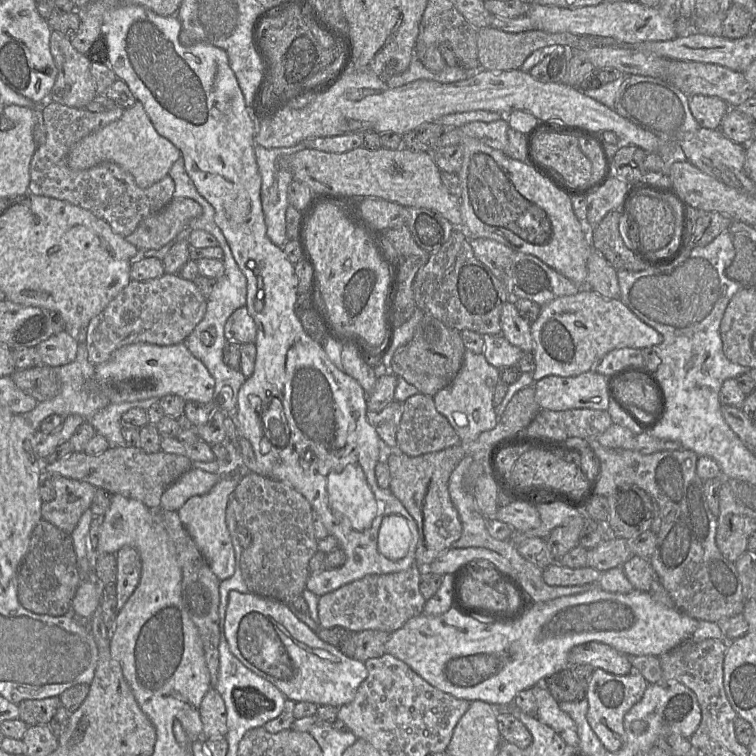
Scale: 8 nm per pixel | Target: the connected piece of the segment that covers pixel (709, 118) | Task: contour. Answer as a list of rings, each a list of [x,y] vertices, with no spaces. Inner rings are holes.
[[[689,96],[689,107],[700,127],[720,129],[723,117],[731,108],[727,102],[716,96]]]

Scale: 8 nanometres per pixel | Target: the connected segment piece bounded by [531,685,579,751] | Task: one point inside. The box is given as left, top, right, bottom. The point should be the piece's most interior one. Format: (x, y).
(549, 712)

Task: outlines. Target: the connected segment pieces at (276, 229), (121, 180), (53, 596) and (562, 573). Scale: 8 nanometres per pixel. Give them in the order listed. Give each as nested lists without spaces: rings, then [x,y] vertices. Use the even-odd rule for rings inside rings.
[[[305,143],[279,148],[264,148],[259,145],[254,145],[255,160],[261,176],[260,198],[266,224],[266,234],[275,245],[281,248],[288,241],[285,215],[286,210],[290,205],[287,195],[289,184],[293,180],[293,174],[289,169],[279,167],[279,158],[291,156],[305,148]]]
[[[52,100],[42,108],[46,130],[44,143],[37,146],[30,163],[29,192],[69,202],[90,211],[106,221],[112,230],[126,238],[139,224],[161,210],[173,199],[175,183],[169,176],[148,188],[140,188],[133,176],[112,162],[103,162],[86,170],[73,170],[67,165],[67,155],[83,138],[118,120],[125,109],[116,105],[108,112],[91,112],[72,108]]]
[[[41,519],[32,531],[29,548],[16,574],[20,604],[36,614],[62,616],[71,612],[71,601],[80,584],[71,535]]]
[[[552,563],[542,570],[544,582],[549,586],[597,585],[602,571],[586,566],[569,568]]]

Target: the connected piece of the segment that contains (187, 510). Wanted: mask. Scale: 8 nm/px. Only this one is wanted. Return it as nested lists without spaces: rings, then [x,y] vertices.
[[[239,468],[233,476],[221,476],[207,494],[191,497],[178,510],[183,526],[187,529],[212,572],[220,581],[230,578],[235,570],[235,554],[225,515],[228,501],[234,497],[234,490],[239,482],[239,479],[236,478],[241,478],[245,472],[247,471]]]

